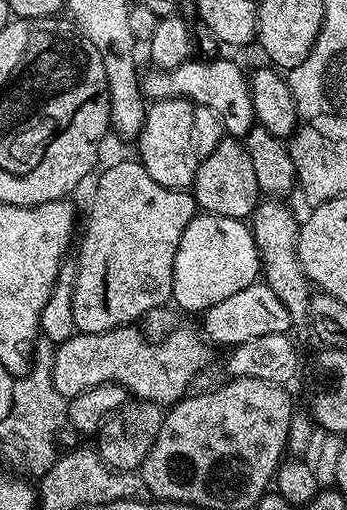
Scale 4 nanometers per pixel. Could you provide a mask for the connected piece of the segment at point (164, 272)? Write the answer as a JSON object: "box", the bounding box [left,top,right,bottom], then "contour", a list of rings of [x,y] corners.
{"box":[73,159,199,332],"contour":[[[140,159],[121,160],[97,180],[81,253],[75,259],[77,281],[73,284],[73,313],[77,332],[110,332],[113,328],[132,325],[144,312],[169,304],[172,292],[172,267],[183,237],[184,228],[199,212],[192,191],[159,186],[141,164]]]}

